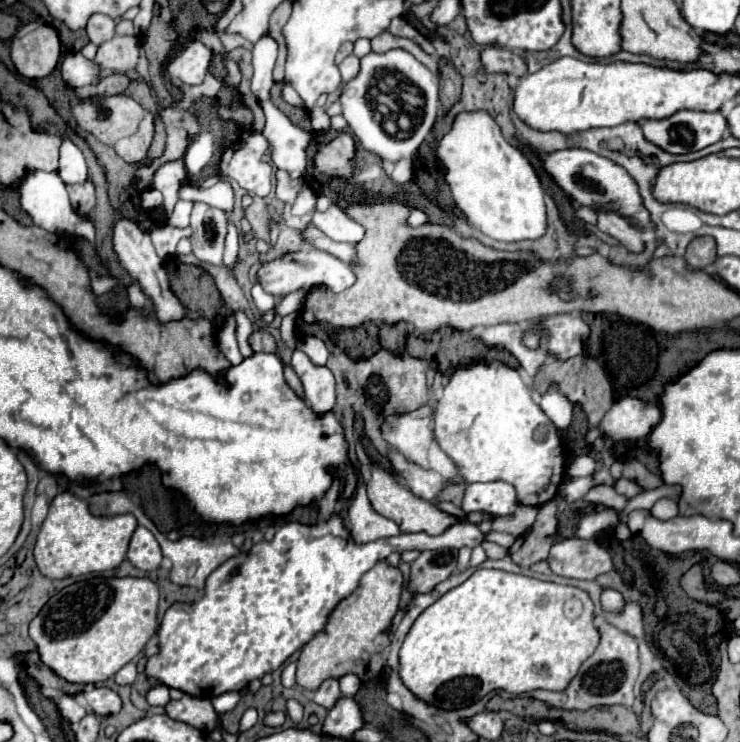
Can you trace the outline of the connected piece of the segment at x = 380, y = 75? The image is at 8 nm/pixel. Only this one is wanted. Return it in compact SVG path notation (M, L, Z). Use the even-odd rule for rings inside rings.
M392 49L386 53L370 53L366 57L362 57L362 69L358 73L356 79L348 81L342 95L340 95L340 103L342 103L342 113L344 119L348 121L348 127L352 129L354 137L362 143L362 147L374 155L378 155L384 161L390 163L398 163L402 159L414 159L420 145L424 143L424 139L428 137L428 133L434 127L436 121L436 113L438 113L438 79L434 77L434 73L430 73L430 69L426 69L414 55L410 55L408 51L402 49ZM402 115L408 115L410 127L402 129L398 119Z

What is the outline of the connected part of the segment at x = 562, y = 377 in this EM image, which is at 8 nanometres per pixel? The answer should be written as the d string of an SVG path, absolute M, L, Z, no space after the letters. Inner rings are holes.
M576 357L576 359L568 359L568 363L550 363L548 367L544 367L544 371L540 371L536 375L536 387L540 389L540 393L546 391L546 387L556 381L560 383L560 389L562 393L568 395L568 399L572 403L580 403L588 415L588 423L590 427L596 427L600 423L600 419L604 417L604 413L608 411L608 407L612 407L614 403L614 391L612 391L612 385L608 383L608 377L604 373L604 369L592 359L588 361L586 357Z

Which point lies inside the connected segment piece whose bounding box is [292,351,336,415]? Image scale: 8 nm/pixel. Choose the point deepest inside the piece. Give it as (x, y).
(318, 382)

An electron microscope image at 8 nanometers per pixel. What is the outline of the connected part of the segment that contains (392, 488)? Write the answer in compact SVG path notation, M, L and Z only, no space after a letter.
M372 465L372 477L366 483L366 491L368 491L368 499L374 507L374 511L378 511L380 515L384 515L386 519L394 519L394 523L400 525L400 529L404 533L414 533L414 531L424 531L428 535L440 535L440 531L444 531L444 527L450 527L456 517L446 515L444 511L440 511L436 505L432 505L426 499L416 497L414 493L410 493L402 483L398 483L384 467L380 465Z

